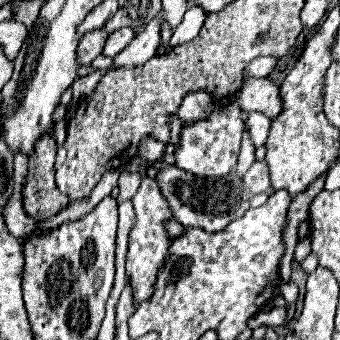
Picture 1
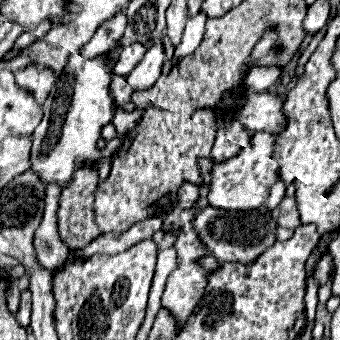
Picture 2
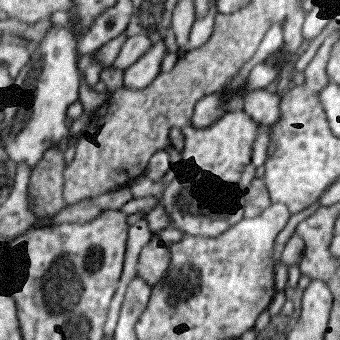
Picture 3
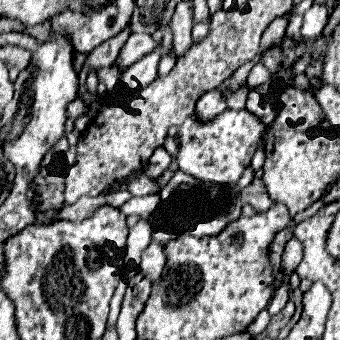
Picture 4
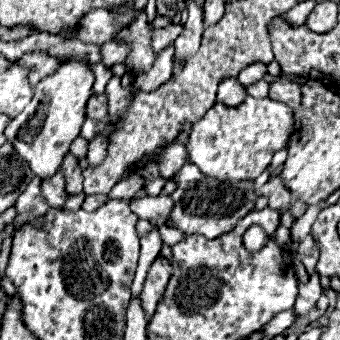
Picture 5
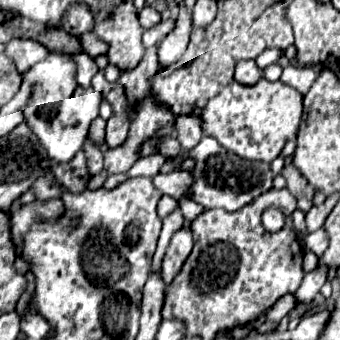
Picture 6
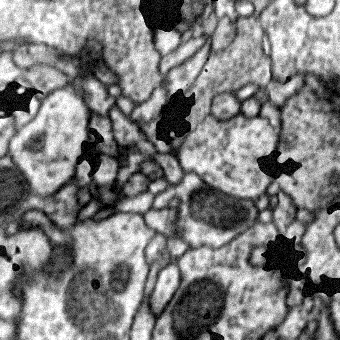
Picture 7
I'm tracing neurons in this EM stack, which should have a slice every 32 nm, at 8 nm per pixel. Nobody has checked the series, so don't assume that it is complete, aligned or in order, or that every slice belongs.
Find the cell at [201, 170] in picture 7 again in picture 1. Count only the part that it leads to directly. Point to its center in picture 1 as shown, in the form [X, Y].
[210, 148]

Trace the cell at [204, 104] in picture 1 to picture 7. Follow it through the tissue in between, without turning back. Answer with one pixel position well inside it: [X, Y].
[225, 107]

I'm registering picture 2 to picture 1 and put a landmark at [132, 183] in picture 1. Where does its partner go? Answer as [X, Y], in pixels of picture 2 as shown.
[173, 232]

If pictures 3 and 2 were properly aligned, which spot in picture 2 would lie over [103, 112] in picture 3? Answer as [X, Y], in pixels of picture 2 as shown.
[136, 132]

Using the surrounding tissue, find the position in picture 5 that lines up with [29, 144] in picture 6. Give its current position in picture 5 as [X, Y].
[11, 162]

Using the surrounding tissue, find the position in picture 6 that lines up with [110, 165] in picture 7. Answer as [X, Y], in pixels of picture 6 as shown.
[122, 126]

